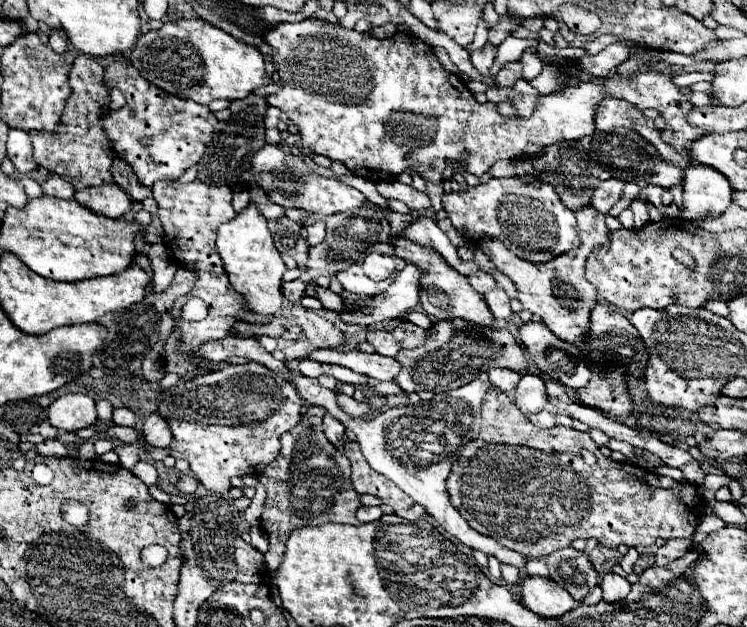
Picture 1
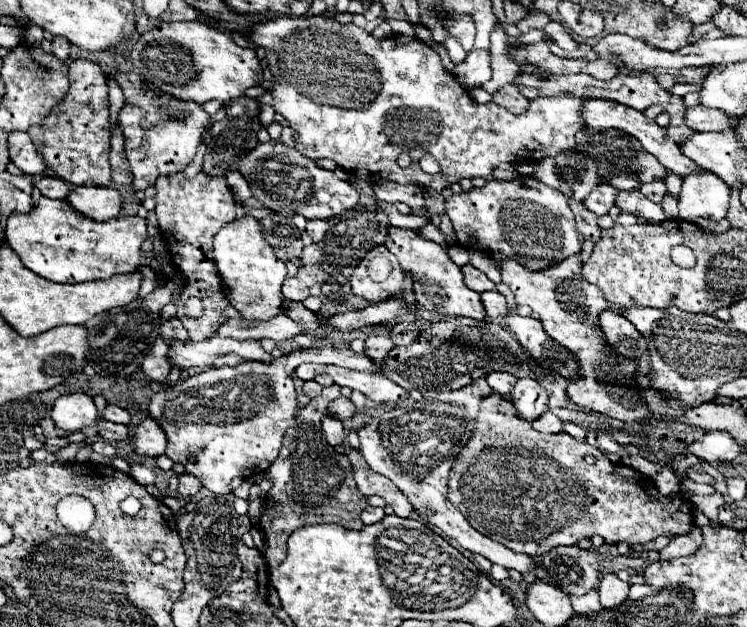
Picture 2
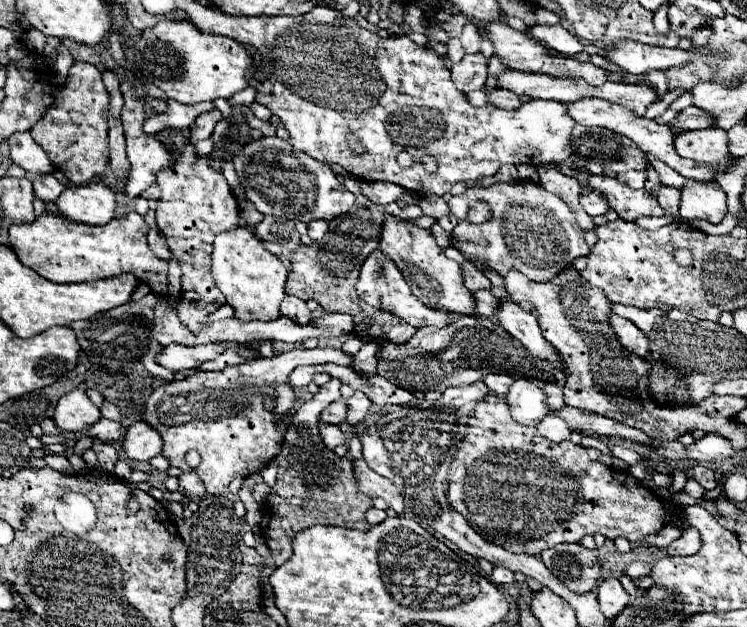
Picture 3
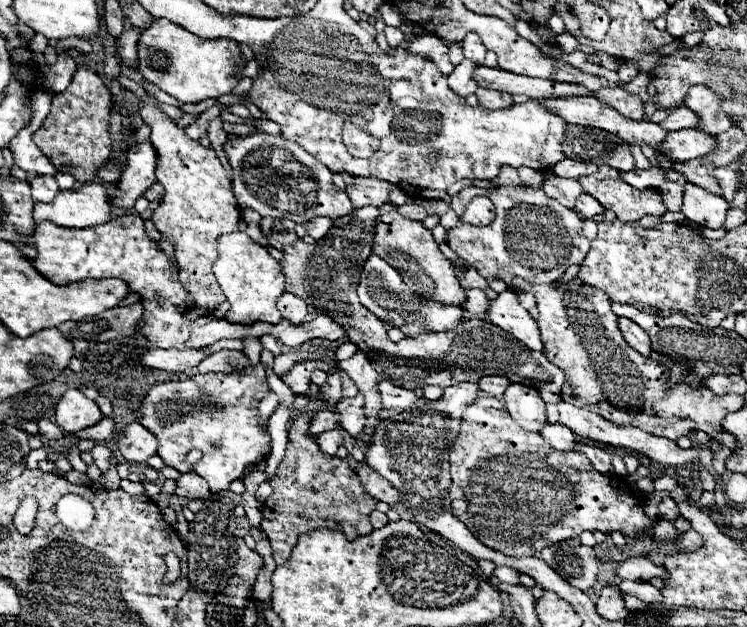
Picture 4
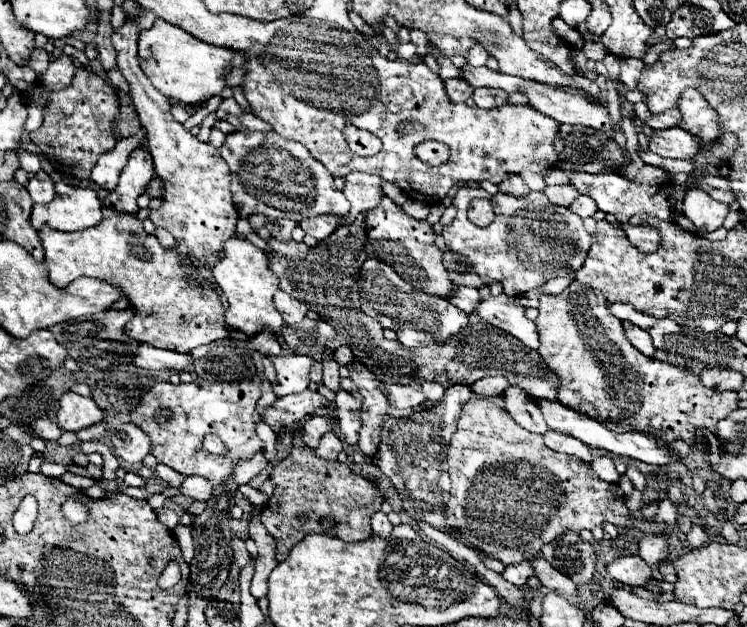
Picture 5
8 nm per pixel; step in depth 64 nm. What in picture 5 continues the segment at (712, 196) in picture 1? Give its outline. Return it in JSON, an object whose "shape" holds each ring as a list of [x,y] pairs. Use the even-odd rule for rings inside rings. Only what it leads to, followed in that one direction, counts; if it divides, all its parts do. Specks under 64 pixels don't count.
{"shape":[[[700,188],[694,190],[686,190],[686,198],[684,198],[684,216],[688,216],[698,234],[708,234],[714,232],[722,226],[726,214],[730,212],[728,206],[716,202],[714,198],[708,198],[708,194]]]}

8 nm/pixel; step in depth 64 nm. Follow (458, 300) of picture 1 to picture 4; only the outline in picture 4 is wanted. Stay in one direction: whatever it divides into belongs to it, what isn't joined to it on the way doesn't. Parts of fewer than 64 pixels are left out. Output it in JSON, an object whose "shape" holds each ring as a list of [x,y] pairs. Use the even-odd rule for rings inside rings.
{"shape":[[[390,202],[380,206],[380,214],[376,216],[372,252],[376,256],[384,258],[394,270],[398,270],[402,280],[414,292],[418,292],[418,296],[424,296],[424,298],[436,300],[436,302],[456,304],[456,306],[460,306],[460,302],[464,300],[464,288],[460,286],[460,282],[456,278],[456,268],[440,252],[438,244],[432,238],[432,232],[428,228],[424,228],[422,222],[400,216]]]}

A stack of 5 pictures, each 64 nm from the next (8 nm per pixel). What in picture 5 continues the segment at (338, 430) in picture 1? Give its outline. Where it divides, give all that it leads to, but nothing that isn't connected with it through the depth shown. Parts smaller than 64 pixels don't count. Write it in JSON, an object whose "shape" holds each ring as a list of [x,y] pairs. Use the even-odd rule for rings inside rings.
{"shape":[[[332,432],[324,434],[324,438],[320,440],[320,446],[316,448],[316,454],[322,458],[322,460],[328,460],[328,462],[334,462],[338,458],[342,450],[342,440],[338,436],[334,436]]]}

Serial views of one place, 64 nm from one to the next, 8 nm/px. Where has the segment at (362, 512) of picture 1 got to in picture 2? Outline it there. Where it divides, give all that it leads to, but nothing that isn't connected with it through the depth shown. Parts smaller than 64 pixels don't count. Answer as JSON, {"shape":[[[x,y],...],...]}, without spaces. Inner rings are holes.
{"shape":[[[366,508],[364,512],[362,512],[362,522],[364,524],[374,524],[374,522],[380,522],[382,518],[384,518],[386,514],[384,514],[384,508]]]}

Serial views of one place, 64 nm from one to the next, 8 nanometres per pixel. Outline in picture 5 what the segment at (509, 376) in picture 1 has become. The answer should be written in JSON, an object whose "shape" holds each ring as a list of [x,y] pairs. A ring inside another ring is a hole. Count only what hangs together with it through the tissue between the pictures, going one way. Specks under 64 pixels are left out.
{"shape":[[[492,376],[492,378],[482,378],[482,380],[476,380],[470,388],[472,392],[484,396],[484,398],[492,398],[492,396],[500,396],[506,388],[508,388],[508,380],[506,378],[500,378],[500,376]]]}

